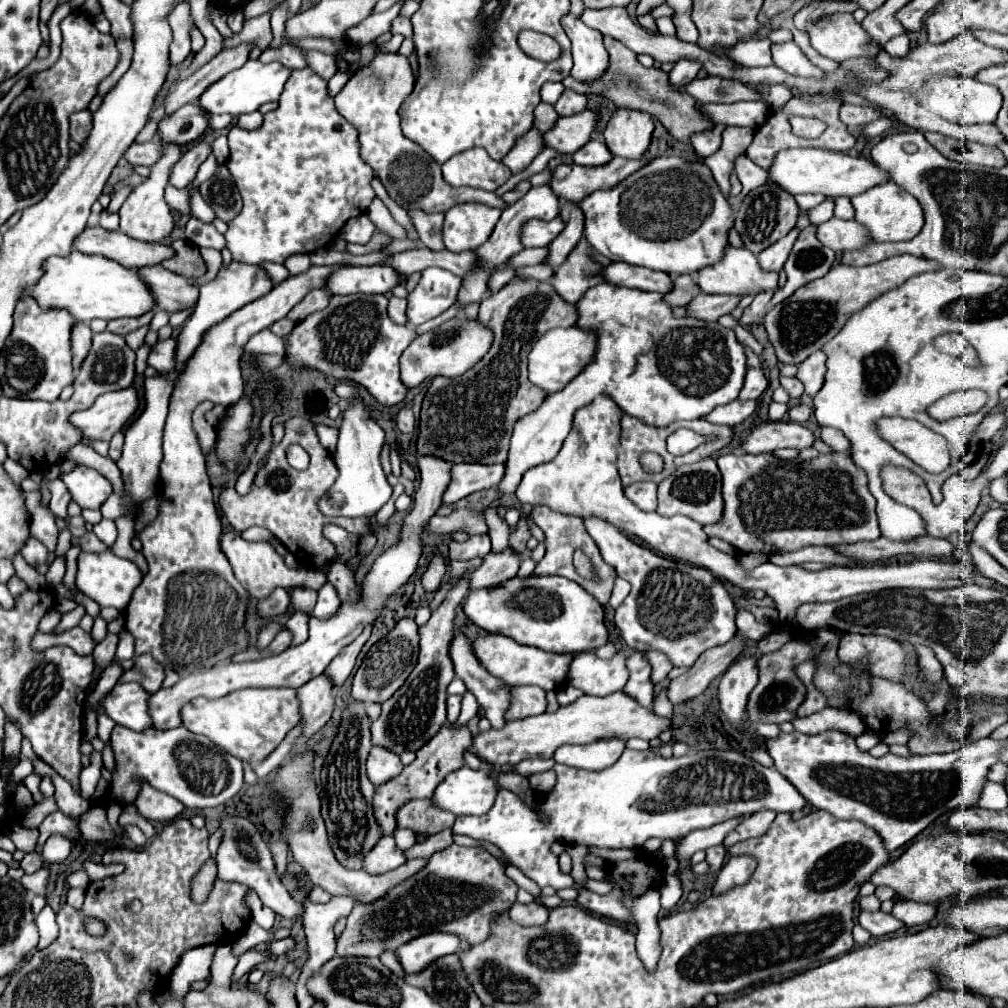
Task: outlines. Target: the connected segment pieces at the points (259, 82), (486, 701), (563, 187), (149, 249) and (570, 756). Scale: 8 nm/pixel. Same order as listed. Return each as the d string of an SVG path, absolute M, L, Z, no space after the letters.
M248 60L240 70L226 74L222 80L214 82L202 96L200 96L200 106L210 112L210 114L232 114L240 116L246 112L258 110L264 102L276 102L278 96L284 90L284 84L290 76L290 68L282 66L280 62L270 62L262 64L260 60Z
M456 630L450 642L450 660L454 664L454 674L460 678L470 692L478 698L480 706L486 708L486 718L492 728L504 726L504 712L510 702L510 694L504 688L504 682L492 676L476 658L470 640Z
M618 156L618 158L612 158L606 166L596 166L596 168L586 168L578 164L562 164L552 172L550 186L554 188L556 196L564 200L580 202L596 190L614 188L616 184L622 182L622 178L634 174L648 162L650 162L648 158L628 160L628 158Z
M100 226L86 228L78 240L74 240L74 248L86 254L104 254L112 260L118 260L126 268L144 268L156 266L174 256L174 248L170 244L148 244L126 236L124 232L108 232Z
M620 738L600 740L588 746L560 746L554 752L554 760L560 764L576 766L576 768L602 770L614 764L620 758L624 748L626 748L626 742Z

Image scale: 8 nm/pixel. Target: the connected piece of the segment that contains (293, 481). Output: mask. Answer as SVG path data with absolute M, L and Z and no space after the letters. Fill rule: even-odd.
M292 418L286 422L284 438L280 440L280 444L276 444L268 452L266 464L256 472L250 492L246 496L240 496L234 488L224 488L218 498L218 504L222 506L224 516L234 526L236 532L244 532L250 526L262 526L262 528L270 530L290 552L294 552L300 562L306 564L306 562L314 562L316 558L320 558L320 564L330 564L334 560L336 552L334 552L334 544L322 536L324 524L338 524L344 530L362 534L362 536L368 534L368 520L328 518L318 512L316 500L318 500L318 496L322 496L322 492L326 492L326 488L330 488L330 484L334 484L336 476L338 476L338 468L336 468L332 456L328 454L328 450L318 446L310 420ZM292 442L302 442L304 450L310 454L310 466L306 470L294 470L286 462L284 452Z

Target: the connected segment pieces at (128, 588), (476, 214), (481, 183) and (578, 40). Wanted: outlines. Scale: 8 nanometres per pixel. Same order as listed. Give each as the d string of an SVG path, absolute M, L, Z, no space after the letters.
M110 550L102 552L102 554L80 554L80 558L78 558L76 584L88 598L92 598L102 608L114 606L122 612L126 608L126 604L130 602L134 590L140 586L140 582L142 582L142 572L138 570L138 566L130 560L118 558Z
M468 202L458 204L446 212L444 244L452 252L476 250L492 234L502 210Z
M480 146L452 156L448 162L442 164L442 172L444 180L454 188L472 186L488 192L494 192L512 176L508 166L492 160Z
M566 16L562 20L562 26L572 40L572 56L574 56L574 68L570 76L578 82L594 82L602 78L608 70L608 52L602 44L602 34L588 28L582 20L576 20L574 16Z

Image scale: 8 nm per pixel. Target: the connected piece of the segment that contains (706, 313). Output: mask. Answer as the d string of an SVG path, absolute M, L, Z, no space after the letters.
M700 292L686 306L686 310L688 310L686 316L698 318L704 322L716 322L720 316L730 314L738 302L740 302L740 298L736 298L736 296L718 296L718 294Z

